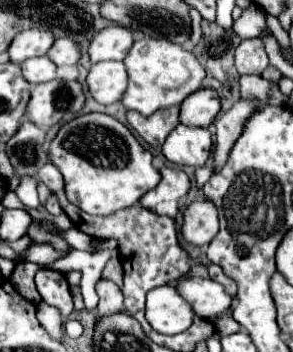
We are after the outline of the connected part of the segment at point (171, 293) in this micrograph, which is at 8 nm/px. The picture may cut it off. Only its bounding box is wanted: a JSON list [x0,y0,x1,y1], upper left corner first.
[146,286,192,334]

